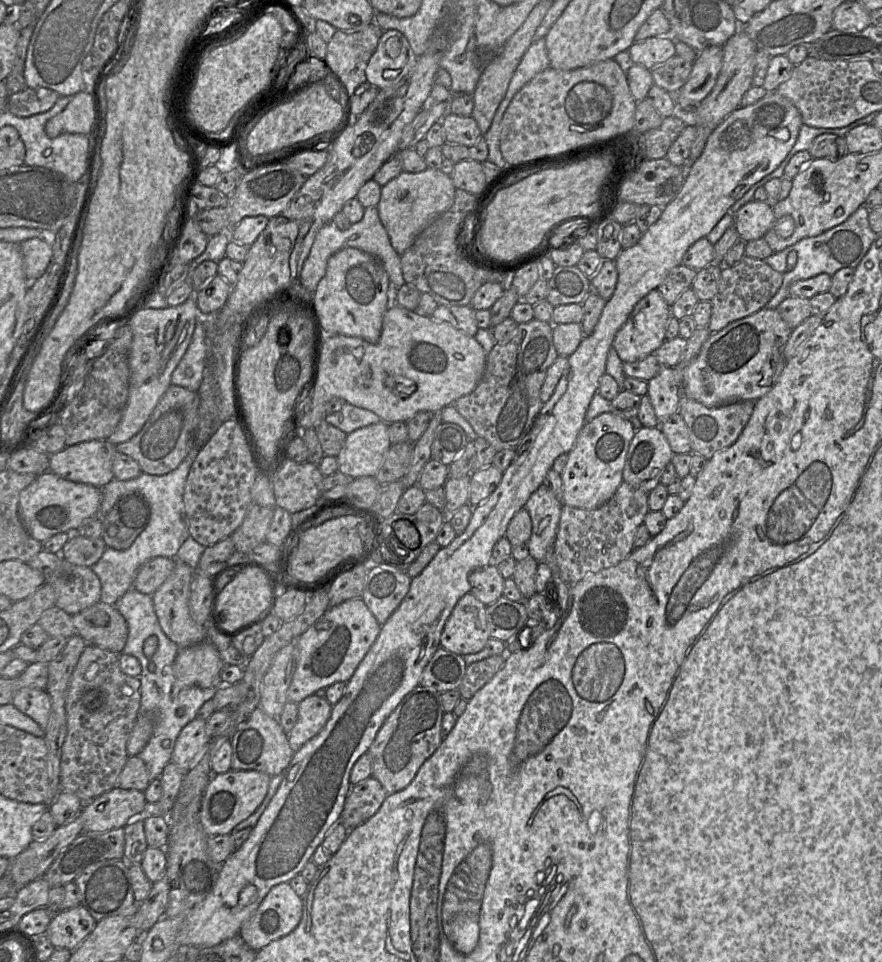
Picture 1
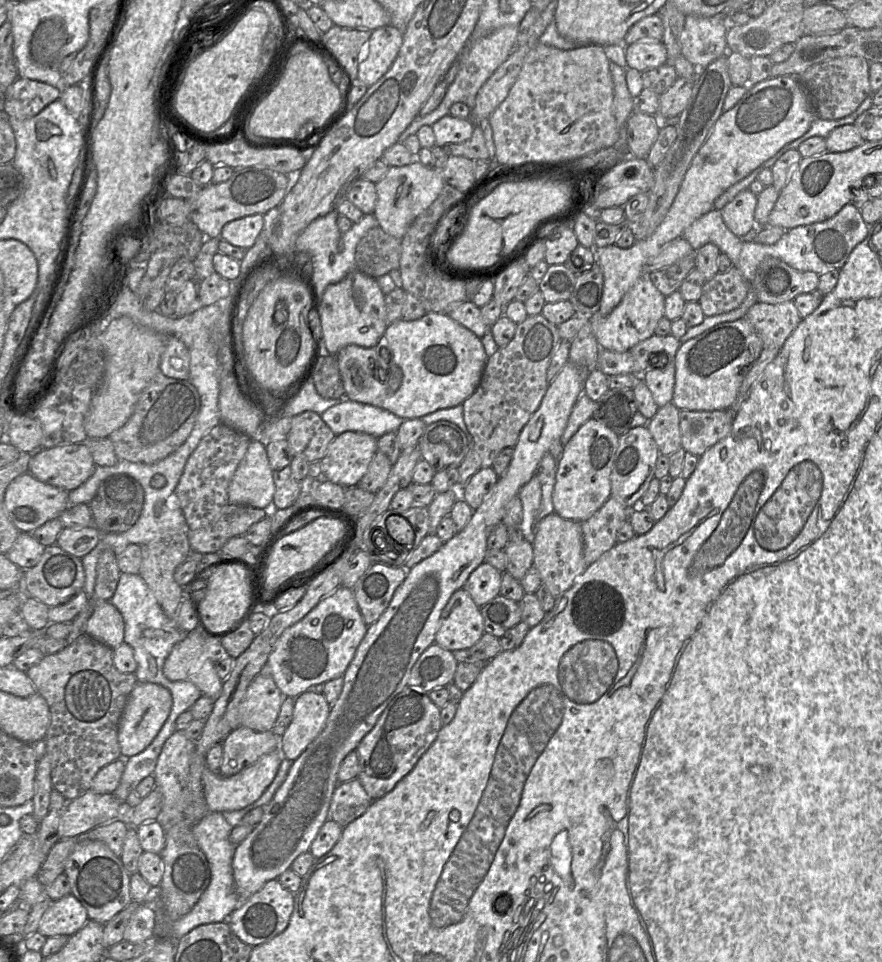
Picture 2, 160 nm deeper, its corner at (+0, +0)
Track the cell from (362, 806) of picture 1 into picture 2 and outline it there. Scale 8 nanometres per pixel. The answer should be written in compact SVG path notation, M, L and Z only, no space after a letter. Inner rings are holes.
M358 779L338 783L331 799L328 818L345 827L363 815L372 801Z

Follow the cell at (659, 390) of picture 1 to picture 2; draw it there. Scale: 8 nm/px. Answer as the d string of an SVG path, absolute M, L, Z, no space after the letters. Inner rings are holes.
M668 358L668 362L662 368L651 367L641 377L659 407L672 402L675 385L675 358L674 360Z

